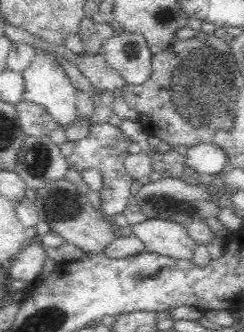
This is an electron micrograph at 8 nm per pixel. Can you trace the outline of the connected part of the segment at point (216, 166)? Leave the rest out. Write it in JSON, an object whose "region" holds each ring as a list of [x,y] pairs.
{"region":[[[201,142],[186,153],[186,165],[203,177],[219,174],[227,163],[225,150],[213,142]]]}

